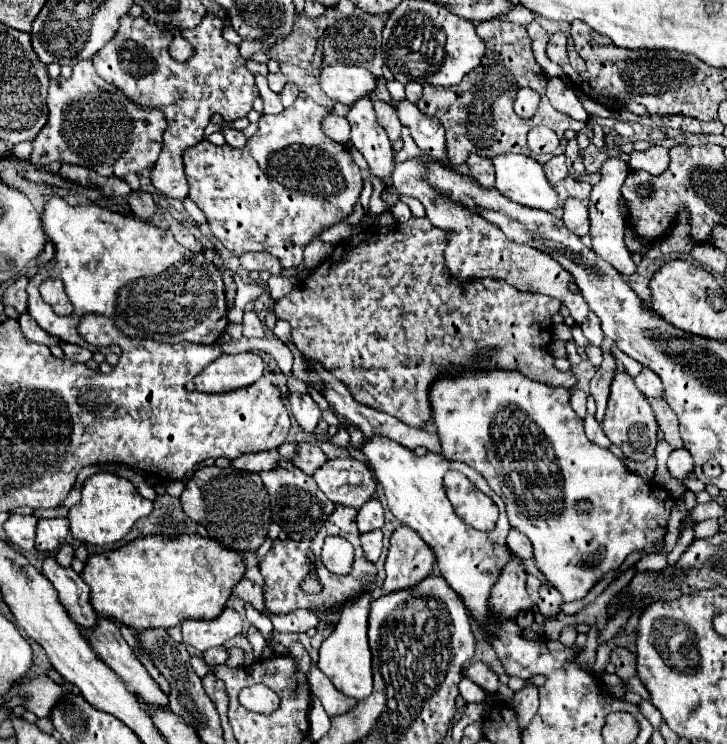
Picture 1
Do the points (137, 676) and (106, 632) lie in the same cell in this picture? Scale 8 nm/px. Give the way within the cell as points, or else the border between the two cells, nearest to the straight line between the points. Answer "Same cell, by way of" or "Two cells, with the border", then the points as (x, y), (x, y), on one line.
Same cell, by way of (139, 673), (126, 661)

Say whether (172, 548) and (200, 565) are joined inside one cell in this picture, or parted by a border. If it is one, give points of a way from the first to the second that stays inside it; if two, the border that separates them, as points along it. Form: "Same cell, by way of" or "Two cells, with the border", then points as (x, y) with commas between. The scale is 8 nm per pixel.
Same cell, by way of (171, 557)

